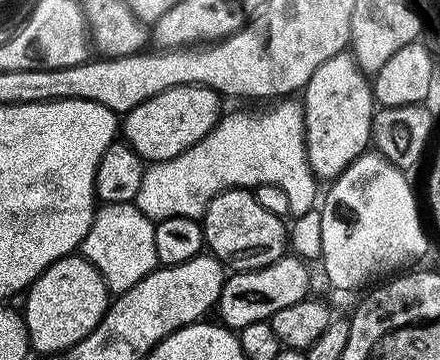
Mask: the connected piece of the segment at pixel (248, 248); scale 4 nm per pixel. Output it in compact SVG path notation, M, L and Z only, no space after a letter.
M252 189L219 192L207 204L200 223L204 230L204 245L208 253L214 258L220 258L222 266L230 271L258 270L286 257L289 246L286 219L263 208Z

